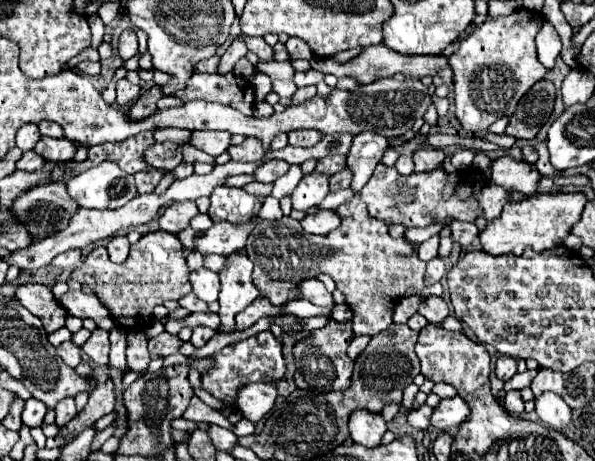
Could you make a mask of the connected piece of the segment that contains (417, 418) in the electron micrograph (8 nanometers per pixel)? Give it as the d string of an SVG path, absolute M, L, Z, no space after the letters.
M423 404L421 408L407 412L407 424L413 426L413 428L417 428L417 430L427 430L431 414L433 414L433 408L429 408L427 404Z

